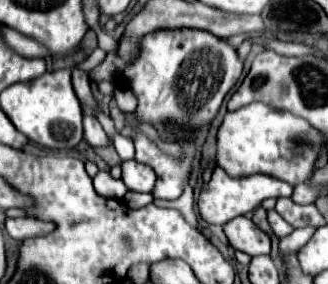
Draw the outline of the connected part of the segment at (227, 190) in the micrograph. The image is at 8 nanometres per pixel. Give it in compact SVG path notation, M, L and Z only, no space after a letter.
M215 167L211 181L203 185L201 193L199 193L199 215L203 221L207 221L209 225L225 225L227 221L239 217L239 215L247 215L253 209L257 209L261 205L263 199L267 197L291 197L293 193L293 185L285 183L281 179L275 179L271 175L251 175L251 177L229 177L221 167Z

